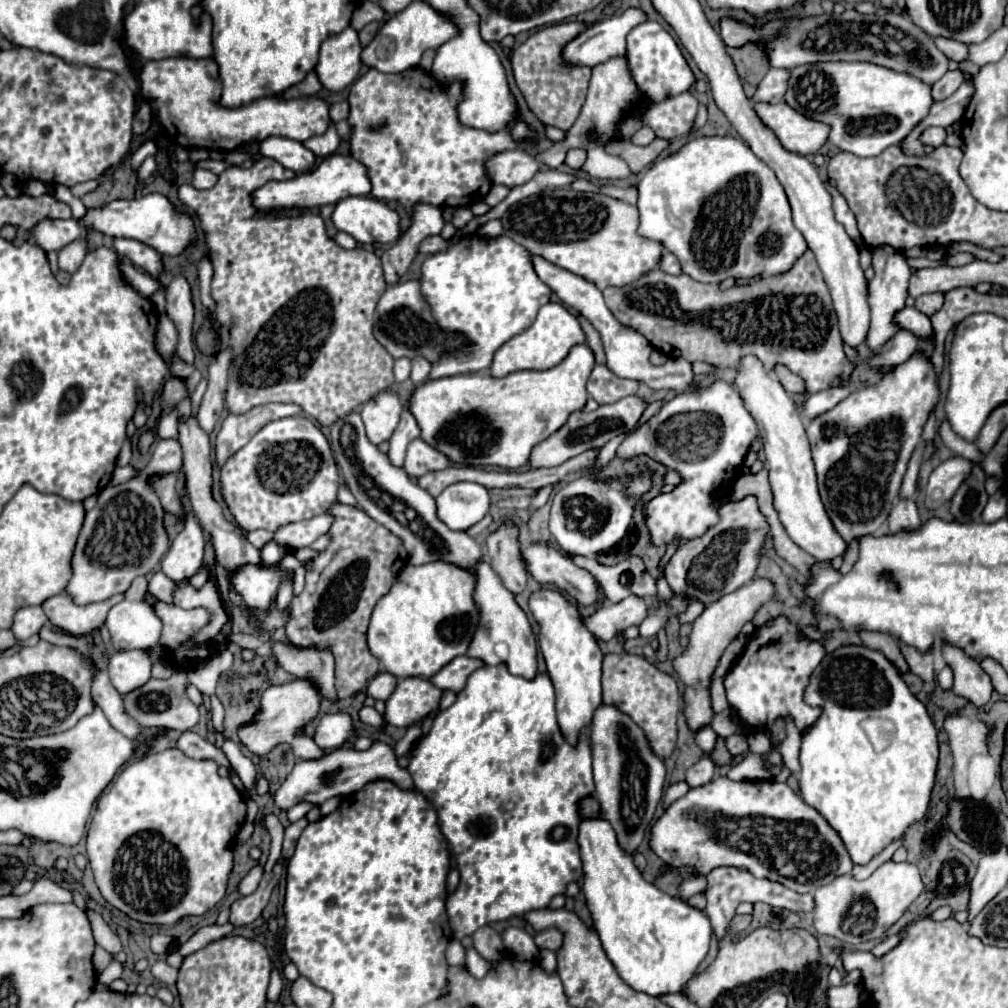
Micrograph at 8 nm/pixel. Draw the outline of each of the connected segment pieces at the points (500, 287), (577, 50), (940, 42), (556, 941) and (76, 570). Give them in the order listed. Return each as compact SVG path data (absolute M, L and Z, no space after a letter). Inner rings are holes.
M478 232L460 236L456 242L450 242L446 250L428 256L422 264L420 286L422 286L422 296L428 302L438 326L450 334L466 336L466 342L460 350L442 354L440 360L432 364L428 380L488 370L492 364L494 352L512 336L524 332L534 322L540 306L544 306L552 294L550 286L538 278L532 266L532 254L524 246L512 242L508 236L480 238Z
M626 8L622 14L616 14L616 16L608 16L596 24L592 24L584 34L580 34L578 38L574 38L562 52L562 58L568 62L568 64L576 64L576 66L596 66L596 64L602 64L614 56L626 56L626 36L628 32L646 22L648 16L644 10L640 8Z
M934 38L934 42L936 42L938 50L944 52L950 60L960 62L960 60L968 58L968 48L962 42L956 42L956 40L950 40L950 38Z
M546 928L542 932L536 934L536 946L538 948L548 948L548 950L558 950L562 946L562 940L564 940L564 934L558 930L558 928Z
M174 438L158 440L156 450L140 476L126 484L106 486L96 500L96 506L86 512L84 526L78 536L78 544L72 556L72 578L66 586L66 594L76 604L104 602L114 594L126 592L136 576L152 572L168 550L168 536L162 524L164 510L156 492L148 486L148 478L154 474L178 472L182 468L182 448Z

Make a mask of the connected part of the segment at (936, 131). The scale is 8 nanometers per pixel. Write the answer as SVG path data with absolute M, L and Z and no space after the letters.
M928 126L926 130L922 130L920 134L920 142L924 142L926 146L942 146L946 140L946 130L944 128L934 128L934 126Z

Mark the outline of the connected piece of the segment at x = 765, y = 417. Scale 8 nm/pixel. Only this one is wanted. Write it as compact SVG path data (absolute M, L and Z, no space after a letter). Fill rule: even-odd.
M752 354L740 360L736 368L734 386L740 392L746 410L752 414L752 418L758 424L758 432L764 442L768 478L770 478L770 486L774 488L774 508L780 516L786 534L816 560L828 560L830 556L844 554L846 542L834 530L818 494L810 444L800 414L792 402L792 396L784 390L780 380L772 372L768 372L764 364Z

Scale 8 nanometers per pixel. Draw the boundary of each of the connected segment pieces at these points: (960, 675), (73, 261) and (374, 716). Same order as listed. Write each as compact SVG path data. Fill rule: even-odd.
M950 644L942 646L942 654L948 666L954 670L954 686L952 692L968 698L974 706L984 706L992 694L990 676L982 670L982 666L968 658L960 648Z
M82 234L80 238L76 238L76 242L70 242L68 246L64 246L58 252L60 270L66 270L66 272L74 274L78 270L78 266L82 264L86 252L88 252L88 240L86 240L86 234Z
M364 706L364 708L360 710L360 720L362 720L364 724L368 724L368 726L384 728L384 718L382 718L380 712L376 712L376 708L368 708L368 706Z

